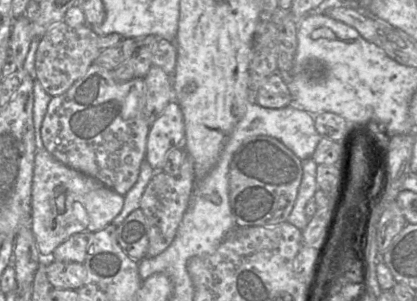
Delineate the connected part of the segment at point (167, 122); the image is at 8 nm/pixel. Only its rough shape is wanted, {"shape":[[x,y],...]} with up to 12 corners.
{"shape":[[171,101],[150,126],[145,159],[162,171],[184,149],[183,113]]}

